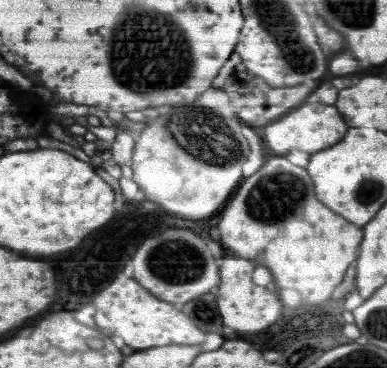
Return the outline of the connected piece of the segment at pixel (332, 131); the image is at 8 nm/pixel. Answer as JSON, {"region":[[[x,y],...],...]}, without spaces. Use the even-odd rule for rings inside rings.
{"region":[[[303,104],[298,110],[284,116],[282,120],[266,126],[264,128],[264,138],[266,140],[261,139],[262,144],[268,144],[268,148],[274,150],[276,154],[286,156],[290,150],[302,150],[311,155],[316,151],[336,144],[340,138],[344,138],[346,130],[348,130],[348,126],[344,124],[342,116],[338,114],[338,110],[334,106],[328,106],[328,104]]]}

